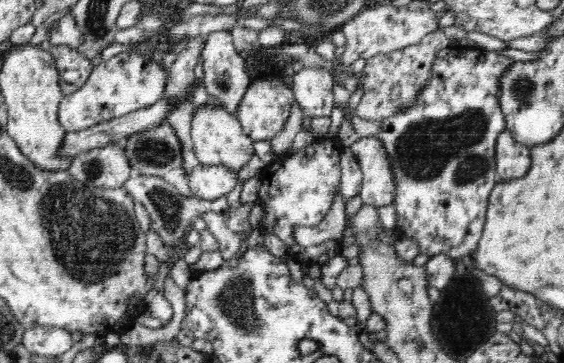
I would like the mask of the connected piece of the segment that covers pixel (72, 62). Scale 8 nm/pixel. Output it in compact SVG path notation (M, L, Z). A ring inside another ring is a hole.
M51 45L49 50L58 69L59 85L63 94L78 90L88 80L95 63L68 45Z

